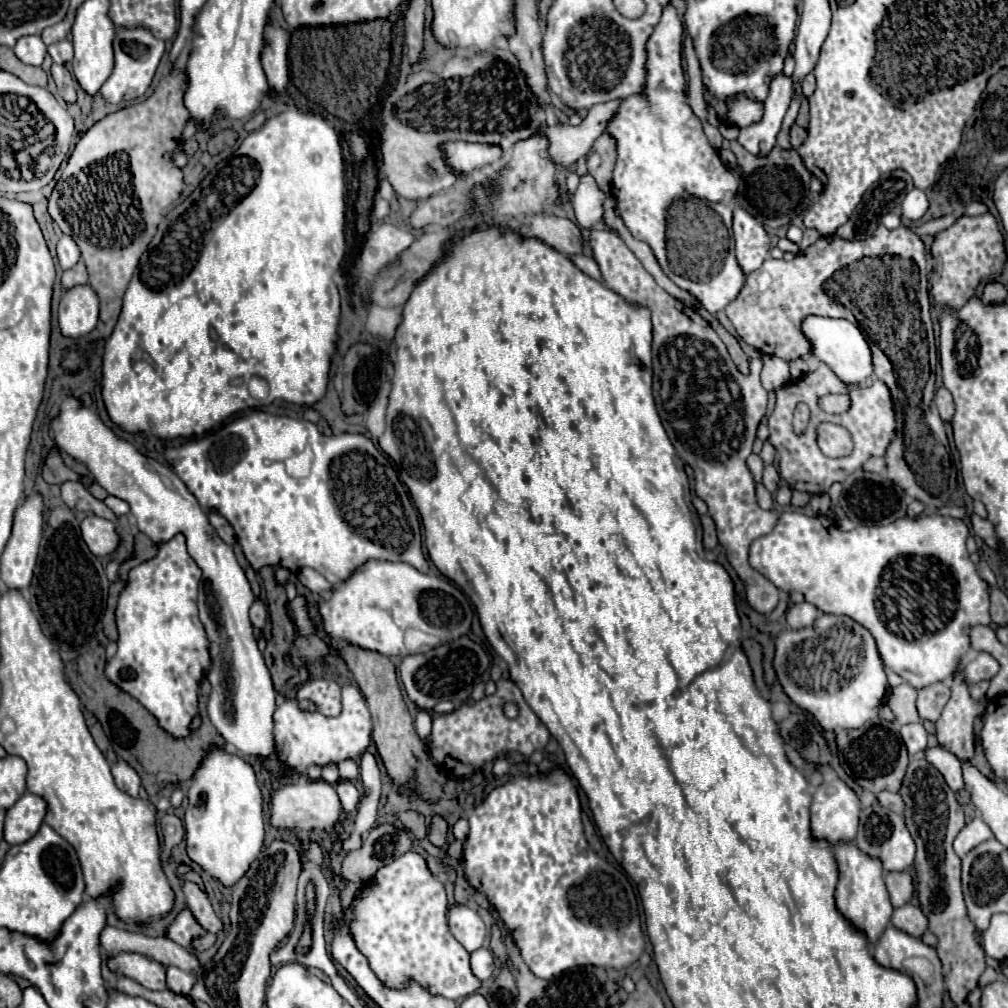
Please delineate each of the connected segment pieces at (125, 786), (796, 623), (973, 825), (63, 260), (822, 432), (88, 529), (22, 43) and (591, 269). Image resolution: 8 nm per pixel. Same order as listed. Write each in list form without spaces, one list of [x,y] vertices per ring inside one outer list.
[[[117,760],[117,764],[111,766],[115,784],[121,792],[127,792],[133,798],[139,798],[139,788],[141,788],[141,778],[137,776],[137,772],[125,762],[125,760]]]
[[[803,602],[803,604],[793,604],[787,612],[787,624],[793,628],[793,630],[801,630],[801,628],[809,628],[817,616],[819,616],[819,608],[809,604],[809,602]]]
[[[977,816],[959,832],[959,836],[953,842],[953,848],[955,848],[957,856],[963,858],[969,850],[973,850],[975,846],[979,846],[981,842],[991,840],[991,838],[993,838],[991,828],[985,824],[985,820],[981,816]]]
[[[63,236],[63,238],[57,242],[57,258],[59,258],[59,266],[61,266],[63,270],[73,268],[73,266],[81,260],[79,246],[75,244],[75,240],[73,240],[71,236]]]
[[[821,424],[817,430],[817,442],[825,456],[839,458],[843,456],[843,444],[845,444],[845,428],[839,424]]]
[[[87,516],[81,524],[83,540],[97,558],[111,558],[119,548],[117,524],[99,516]]]
[[[25,36],[25,38],[19,38],[13,52],[21,62],[31,66],[41,66],[47,54],[47,46],[39,36]]]
[[[573,254],[573,256],[569,256],[569,260],[571,260],[571,262],[573,262],[581,272],[585,272],[587,276],[591,276],[591,278],[595,278],[595,280],[601,280],[599,266],[595,264],[593,258],[583,256],[583,254]]]

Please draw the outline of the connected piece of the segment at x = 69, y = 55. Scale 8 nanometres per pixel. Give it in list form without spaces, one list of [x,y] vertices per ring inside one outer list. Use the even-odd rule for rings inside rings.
[[[59,40],[55,44],[49,46],[49,54],[53,58],[53,62],[57,64],[69,64],[73,60],[73,44],[71,40]]]

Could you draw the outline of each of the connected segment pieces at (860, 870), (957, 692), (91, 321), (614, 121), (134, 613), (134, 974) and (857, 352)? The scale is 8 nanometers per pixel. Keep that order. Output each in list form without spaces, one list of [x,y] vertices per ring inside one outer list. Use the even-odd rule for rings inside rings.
[[[853,840],[833,844],[833,852],[839,862],[839,884],[835,892],[837,908],[853,926],[863,930],[869,944],[873,944],[889,926],[893,914],[889,892],[883,880],[883,864],[879,858],[873,858],[863,850],[859,850],[859,846]]]
[[[961,672],[953,674],[951,682],[951,698],[935,722],[939,746],[947,748],[963,762],[973,762],[973,720],[981,716],[985,710],[983,704],[975,704],[969,696],[969,686],[961,678]]]
[[[75,286],[59,304],[59,328],[67,338],[87,336],[99,320],[99,300],[93,288]]]
[[[669,4],[663,10],[661,22],[651,34],[651,40],[647,42],[647,54],[649,54],[647,92],[643,96],[631,96],[623,100],[619,104],[617,114],[611,118],[607,126],[607,132],[613,136],[617,144],[617,164],[613,170],[611,194],[617,200],[625,226],[631,230],[631,234],[637,240],[645,240],[651,246],[663,272],[679,288],[689,290],[703,304],[707,312],[715,314],[717,310],[723,310],[729,302],[733,302],[745,284],[745,274],[735,258],[733,232],[731,232],[731,210],[735,202],[729,196],[725,196],[727,192],[737,192],[739,184],[733,170],[723,164],[719,152],[707,142],[699,118],[693,114],[691,106],[687,104],[687,94],[685,94],[687,82],[681,68],[681,36],[683,36],[683,24],[681,24],[679,12],[675,10],[675,6]],[[719,202],[723,204],[723,212],[717,210]]]
[[[183,536],[161,544],[153,560],[135,566],[117,602],[119,648],[105,666],[105,676],[139,700],[173,738],[191,734],[191,720],[199,716],[199,682],[211,664],[209,638],[197,616],[199,580],[201,570],[187,554]]]
[[[121,952],[117,958],[111,958],[109,960],[109,968],[111,970],[121,968],[125,976],[137,980],[147,990],[153,990],[153,992],[169,990],[167,988],[165,966],[159,964],[159,962],[155,962],[155,960],[147,960],[143,954]]]
[[[809,316],[801,324],[803,334],[813,344],[813,356],[817,360],[823,360],[833,368],[833,372],[847,384],[865,384],[867,378],[871,378],[873,362],[871,362],[871,348],[867,340],[863,338],[863,332],[859,326],[851,324],[849,320],[835,320],[835,318],[821,318],[821,316]]]

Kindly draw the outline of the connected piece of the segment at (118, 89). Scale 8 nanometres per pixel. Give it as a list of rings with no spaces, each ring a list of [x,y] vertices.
[[[121,26],[115,32],[113,48],[115,48],[115,68],[113,68],[111,76],[105,80],[105,84],[101,86],[99,94],[111,104],[141,98],[147,92],[147,88],[151,86],[151,80],[155,76],[159,60],[165,52],[165,42],[155,38],[151,34],[151,30],[147,30],[143,26],[133,26],[133,28]]]

